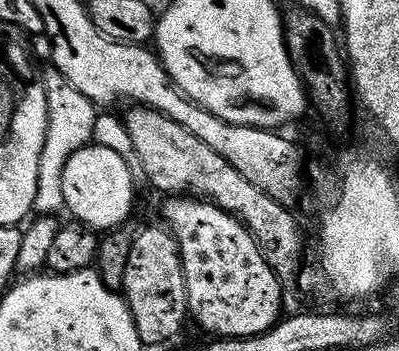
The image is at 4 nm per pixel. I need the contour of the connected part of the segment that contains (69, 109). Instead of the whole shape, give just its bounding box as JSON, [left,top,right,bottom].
[33,63,97,215]

